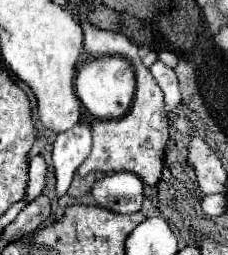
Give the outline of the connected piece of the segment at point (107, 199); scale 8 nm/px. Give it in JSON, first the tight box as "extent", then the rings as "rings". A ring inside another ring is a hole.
{"extent":[91,172,143,214],"rings":[[[117,172],[97,180],[91,186],[91,194],[99,206],[119,214],[131,214],[141,208],[143,182],[131,172]]]}

